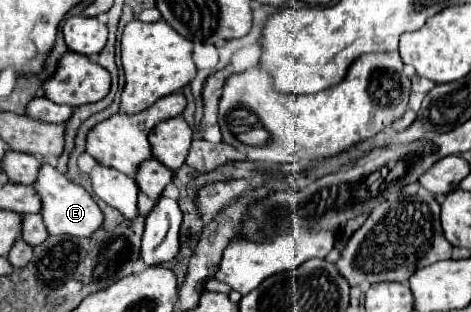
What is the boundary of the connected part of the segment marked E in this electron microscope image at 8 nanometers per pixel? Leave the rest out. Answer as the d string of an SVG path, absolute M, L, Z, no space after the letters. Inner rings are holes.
M42 164L34 188L42 198L42 212L40 214L42 214L44 224L52 236L70 234L70 236L78 236L78 238L88 238L90 234L94 234L102 226L104 214L98 208L98 204L94 202L94 198L82 186L74 184L64 174L60 174L56 168Z

